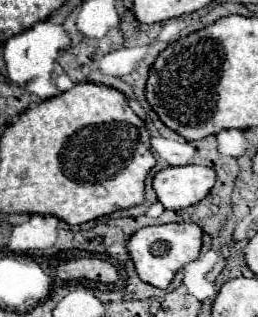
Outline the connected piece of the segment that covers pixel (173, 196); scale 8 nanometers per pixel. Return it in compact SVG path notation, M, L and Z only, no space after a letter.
M202 165L166 167L154 175L152 187L164 209L184 209L204 199L214 179L214 171Z

